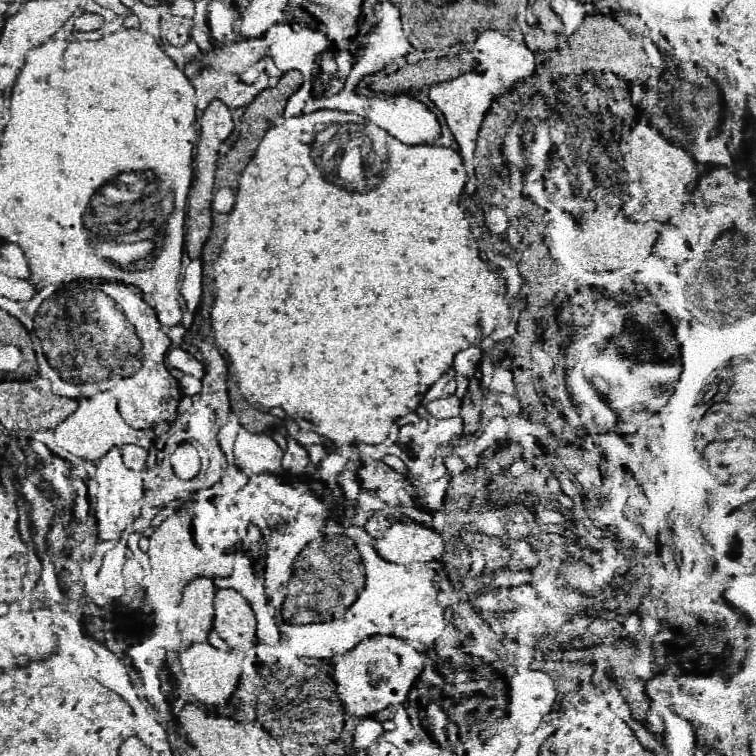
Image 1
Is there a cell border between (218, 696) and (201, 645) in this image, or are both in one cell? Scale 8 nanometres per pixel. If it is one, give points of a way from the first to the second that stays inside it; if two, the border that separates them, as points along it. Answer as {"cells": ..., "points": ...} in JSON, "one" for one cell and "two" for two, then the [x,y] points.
{"cells":"one","points":[[209,671]]}

